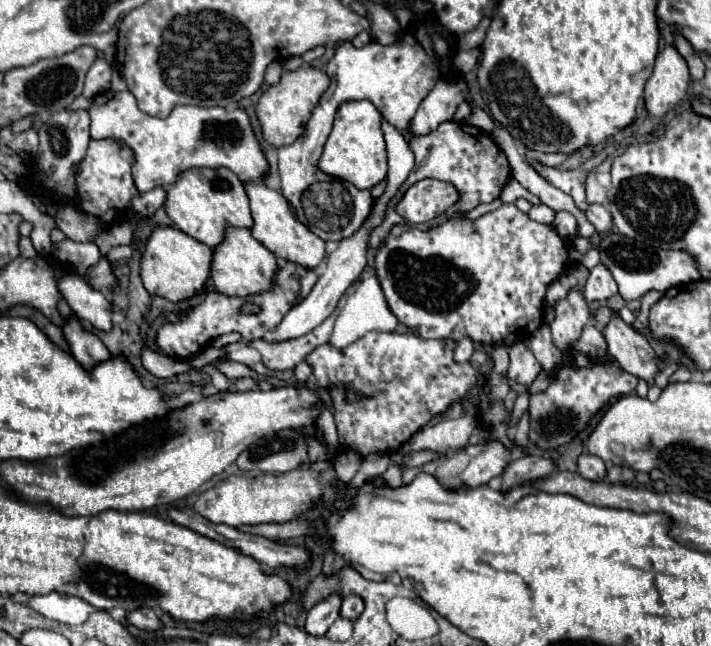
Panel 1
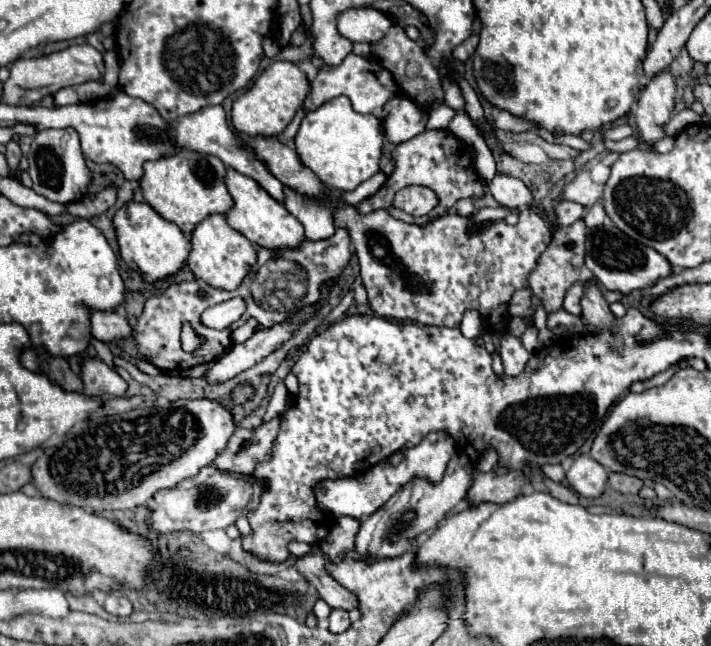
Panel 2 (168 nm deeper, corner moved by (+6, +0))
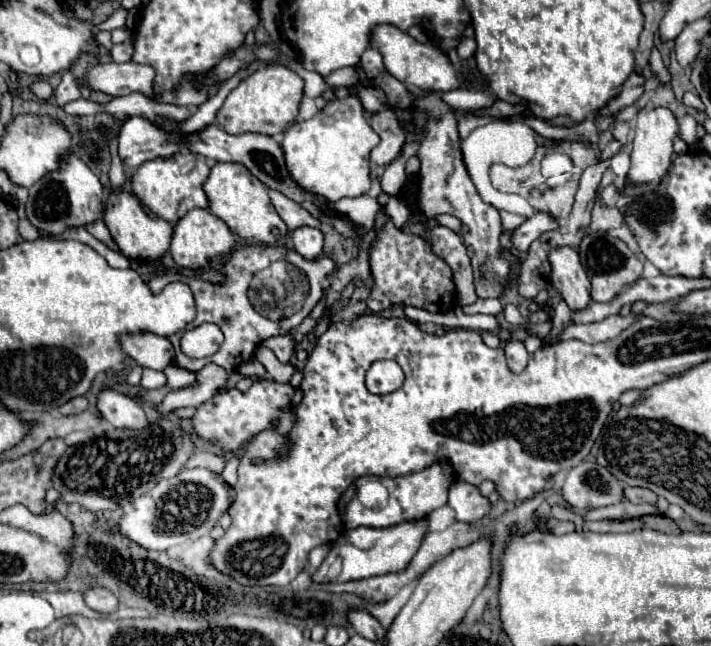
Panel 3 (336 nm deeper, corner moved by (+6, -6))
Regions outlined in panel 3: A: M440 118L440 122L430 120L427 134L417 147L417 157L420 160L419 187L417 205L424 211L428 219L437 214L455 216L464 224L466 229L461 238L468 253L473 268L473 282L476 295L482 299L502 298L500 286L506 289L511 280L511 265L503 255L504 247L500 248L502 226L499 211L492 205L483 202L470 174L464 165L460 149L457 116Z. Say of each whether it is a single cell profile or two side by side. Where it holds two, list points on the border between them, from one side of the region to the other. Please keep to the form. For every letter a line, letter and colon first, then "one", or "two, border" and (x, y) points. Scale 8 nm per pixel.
A: one

